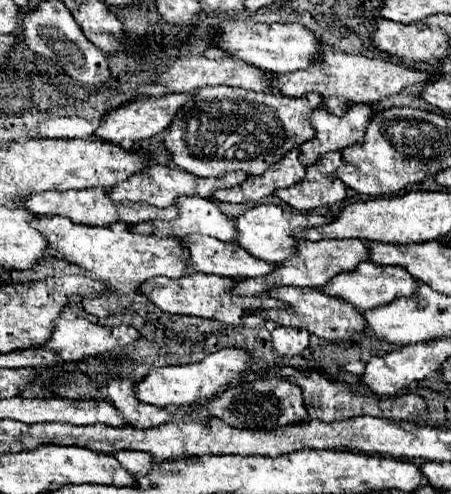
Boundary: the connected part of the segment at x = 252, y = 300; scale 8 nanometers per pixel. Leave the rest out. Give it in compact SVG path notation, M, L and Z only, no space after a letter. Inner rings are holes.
M193 273L193 275L179 277L179 279L153 277L153 279L145 281L139 291L141 291L141 295L145 295L151 303L155 303L165 313L205 317L205 319L215 319L215 321L227 323L227 325L241 325L241 317L245 313L249 313L251 309L283 309L285 307L285 303L281 303L277 299L271 299L269 295L259 295L259 297L233 295L229 291L231 285L235 285L235 279Z

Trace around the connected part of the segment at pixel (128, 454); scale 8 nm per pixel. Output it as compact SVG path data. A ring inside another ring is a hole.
M117 451L115 457L133 475L137 471L151 471L151 467L155 463L155 457L151 453L143 453L143 451Z

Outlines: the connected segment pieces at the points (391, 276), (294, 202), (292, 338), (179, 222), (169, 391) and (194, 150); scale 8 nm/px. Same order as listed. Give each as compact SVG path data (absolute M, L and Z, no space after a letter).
M363 261L361 265L357 265L357 269L353 269L353 273L339 273L337 277L333 277L333 281L329 281L329 285L323 285L321 291L329 293L329 297L337 297L355 305L359 311L367 311L367 309L387 305L397 297L413 295L417 287L419 287L419 281L409 277L409 273L405 273L405 269L401 267L373 265L371 261Z
M309 165L301 183L287 189L277 189L275 195L297 211L311 211L321 205L341 203L347 197L347 187L341 179L323 177L315 173L315 165Z
M275 327L271 331L273 347L283 357L295 357L303 353L309 345L309 331L297 329L297 327Z
M177 197L175 207L179 209L173 221L141 221L129 225L131 233L157 235L157 237L185 237L189 233L205 233L219 241L235 241L235 223L225 217L217 205L203 197Z
M221 349L213 355L207 355L199 363L189 365L171 365L171 367L155 367L151 369L137 385L135 393L141 403L149 403L155 407L171 407L171 405L191 405L211 399L221 387L239 379L245 371L251 369L251 357L243 349Z
M203 87L177 111L175 119L163 133L163 145L171 153L173 163L197 177L221 177L229 171L241 169L249 175L261 175L273 163L277 163L285 153L303 145L313 137L313 127L309 123L309 113L321 107L321 97L317 93L307 93L305 97L291 99L281 93L255 93L233 87Z

